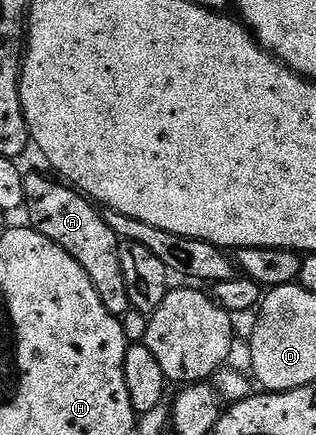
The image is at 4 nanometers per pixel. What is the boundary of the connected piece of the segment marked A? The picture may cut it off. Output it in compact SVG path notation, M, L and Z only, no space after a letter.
M25 173L25 209L29 213L28 224L38 229L51 243L63 247L83 271L87 271L87 279L95 287L99 299L103 299L103 307L111 311L118 319L130 309L127 299L127 286L123 280L123 267L119 267L119 247L121 241L107 227L105 214L88 197L76 189L52 176L44 177L41 173Z

